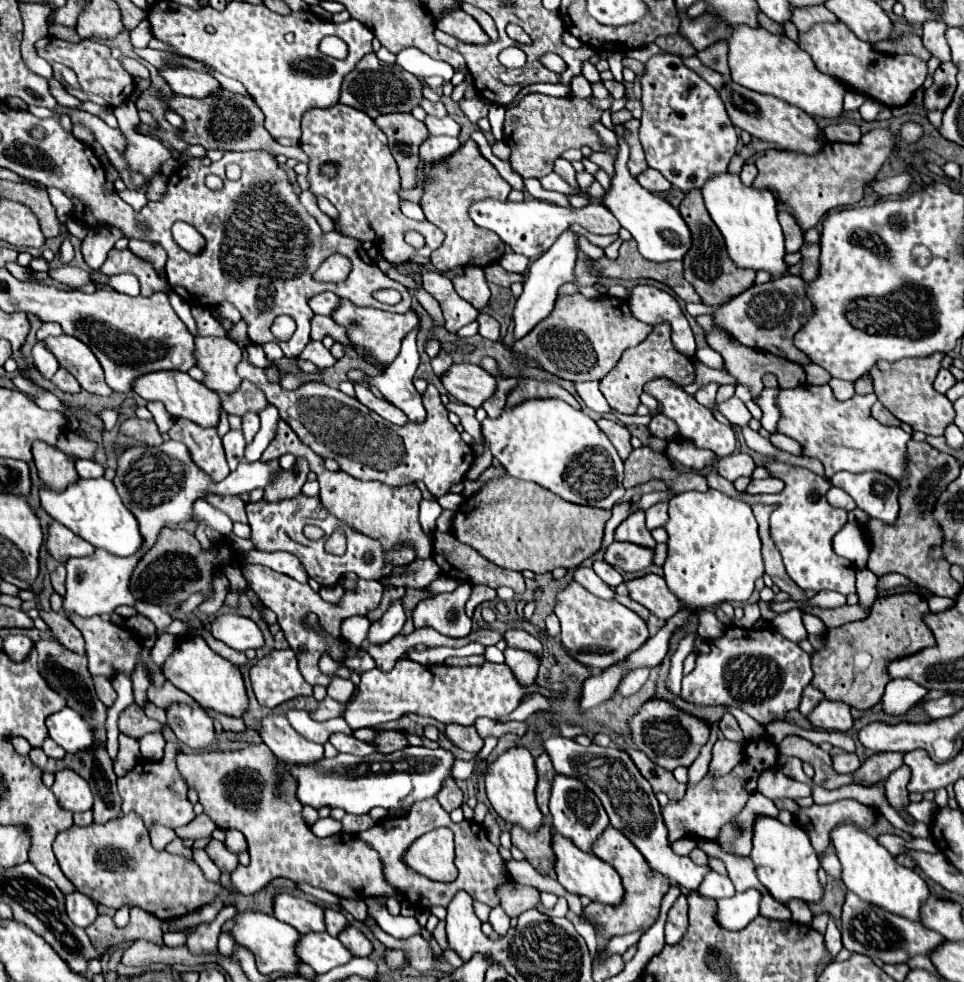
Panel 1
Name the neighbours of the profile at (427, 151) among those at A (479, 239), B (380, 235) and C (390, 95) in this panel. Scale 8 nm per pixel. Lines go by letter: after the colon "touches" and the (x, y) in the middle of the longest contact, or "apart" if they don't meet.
A: touches (445, 160)
B: apart
C: apart

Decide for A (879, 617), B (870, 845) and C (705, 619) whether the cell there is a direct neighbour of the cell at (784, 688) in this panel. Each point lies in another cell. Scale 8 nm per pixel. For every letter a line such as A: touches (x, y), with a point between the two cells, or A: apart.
A: touches (811, 669)
B: apart
C: touches (719, 636)

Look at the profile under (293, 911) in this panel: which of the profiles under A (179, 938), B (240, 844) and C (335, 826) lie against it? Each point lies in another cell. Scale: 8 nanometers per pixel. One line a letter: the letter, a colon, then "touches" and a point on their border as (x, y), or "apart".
A: apart
B: apart
C: apart

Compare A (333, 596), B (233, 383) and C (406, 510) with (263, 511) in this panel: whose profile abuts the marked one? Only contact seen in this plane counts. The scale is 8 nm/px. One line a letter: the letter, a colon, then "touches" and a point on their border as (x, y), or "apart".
A: touches (330, 585)
B: apart
C: touches (362, 533)

